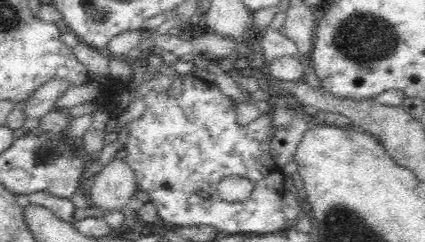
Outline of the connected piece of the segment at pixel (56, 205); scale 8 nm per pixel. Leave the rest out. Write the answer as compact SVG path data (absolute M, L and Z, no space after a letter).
M44 191L30 193L28 199L30 199L32 205L40 205L40 207L52 211L58 219L62 219L66 223L72 223L72 225L86 219L86 217L104 217L102 211L98 211L96 207L78 209L78 207L74 207L74 203L70 199L60 199L60 197L54 197L50 193L44 193Z

